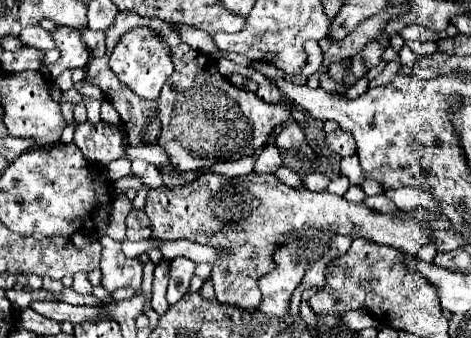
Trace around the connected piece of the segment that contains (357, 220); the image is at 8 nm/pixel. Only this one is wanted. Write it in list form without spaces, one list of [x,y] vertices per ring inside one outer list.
[[[250,172],[230,180],[218,174],[202,174],[184,186],[160,186],[148,190],[144,210],[152,222],[154,238],[158,240],[168,242],[186,238],[190,242],[214,248],[230,248],[232,254],[224,260],[224,264],[212,268],[216,298],[222,304],[238,304],[250,312],[256,310],[260,302],[256,280],[274,268],[274,250],[288,242],[288,232],[300,230],[304,224],[338,234],[348,234],[354,230],[356,236],[374,240],[378,244],[388,244],[410,254],[418,254],[424,244],[434,240],[432,232],[422,226],[422,222],[426,222],[426,214],[406,216],[398,212],[398,218],[392,214],[384,216],[368,210],[364,204],[352,204],[346,198],[330,192],[288,188],[274,174]]]

